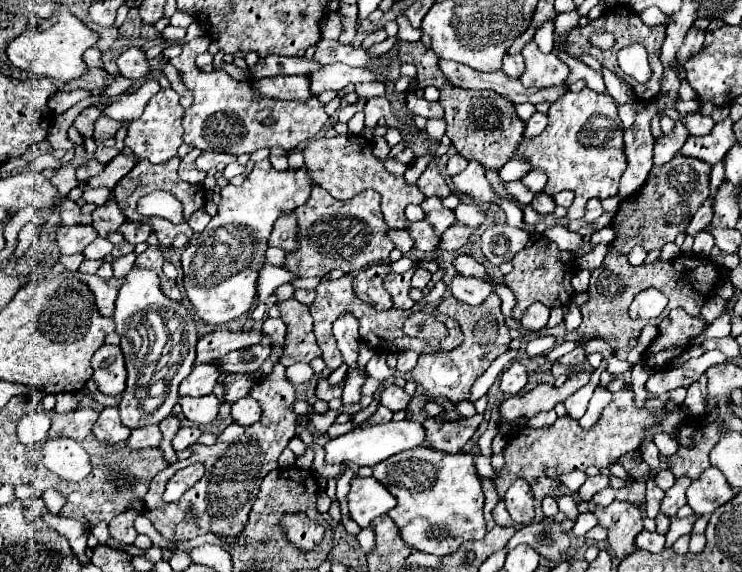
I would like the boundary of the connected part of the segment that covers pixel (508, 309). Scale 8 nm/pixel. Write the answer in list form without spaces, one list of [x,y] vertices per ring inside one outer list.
[[[495,280],[495,284],[497,284],[495,294],[501,298],[501,311],[503,315],[506,318],[512,317],[513,306],[515,306],[515,296],[513,296],[513,292],[511,292],[505,284],[501,284],[501,282],[497,282],[497,280]]]

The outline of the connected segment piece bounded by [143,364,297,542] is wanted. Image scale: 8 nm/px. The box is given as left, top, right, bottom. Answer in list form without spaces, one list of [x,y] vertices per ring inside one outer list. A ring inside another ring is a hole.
[[[275,364],[275,372],[269,376],[269,380],[263,380],[263,384],[255,384],[255,392],[251,392],[251,396],[263,408],[263,416],[259,418],[259,422],[248,427],[233,422],[217,436],[213,446],[193,444],[189,448],[193,450],[193,456],[185,464],[183,460],[179,460],[159,472],[155,480],[151,480],[151,488],[143,500],[143,516],[149,518],[149,522],[163,538],[187,542],[207,532],[233,536],[245,528],[255,496],[259,494],[261,480],[267,476],[267,472],[277,468],[277,458],[287,448],[289,440],[295,436],[297,426],[297,414],[293,412],[295,388],[287,382],[283,364]],[[193,462],[201,462],[205,466],[205,476],[191,490],[187,490],[179,502],[165,504],[161,500],[161,494],[165,492],[169,478],[177,470]],[[189,510],[195,514],[195,520],[187,520]]]

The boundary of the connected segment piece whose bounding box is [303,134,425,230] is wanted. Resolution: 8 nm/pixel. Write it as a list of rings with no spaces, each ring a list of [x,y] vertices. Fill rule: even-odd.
[[[337,134],[335,138],[317,138],[311,140],[305,148],[305,168],[315,172],[315,180],[325,188],[335,200],[351,200],[359,192],[371,188],[381,194],[381,212],[389,228],[405,230],[411,222],[405,218],[407,204],[421,204],[425,194],[417,188],[417,184],[407,184],[403,176],[393,176],[385,170],[383,162],[373,156],[373,144],[361,134]]]

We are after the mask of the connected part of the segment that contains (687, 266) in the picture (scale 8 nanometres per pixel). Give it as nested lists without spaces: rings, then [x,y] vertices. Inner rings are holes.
[[[611,248],[601,264],[591,274],[591,284],[589,284],[589,302],[581,306],[583,322],[577,328],[577,332],[565,332],[563,340],[577,340],[577,336],[585,334],[597,334],[601,336],[613,350],[627,348],[629,340],[639,338],[641,330],[645,324],[659,326],[661,320],[666,317],[671,309],[683,308],[691,316],[701,316],[701,308],[709,302],[709,298],[715,294],[715,284],[725,276],[725,268],[713,264],[707,256],[697,256],[697,254],[679,254],[675,260],[655,260],[651,264],[641,264],[641,266],[631,266],[627,256]],[[645,288],[657,288],[661,290],[669,303],[661,316],[655,320],[631,320],[629,317],[629,304],[633,298],[645,290]]]

